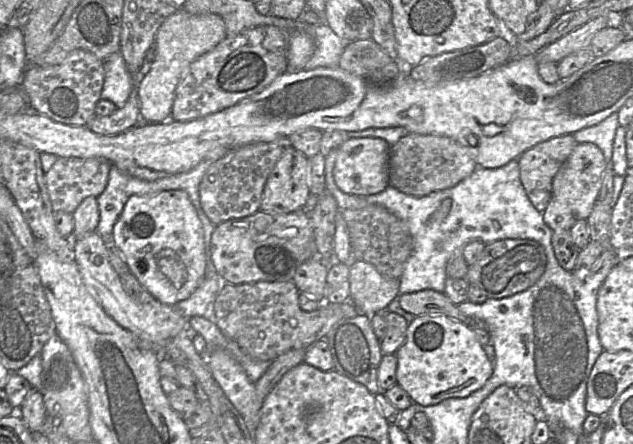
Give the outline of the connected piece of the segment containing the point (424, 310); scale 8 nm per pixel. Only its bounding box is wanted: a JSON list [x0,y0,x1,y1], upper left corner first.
[399,289,487,330]

